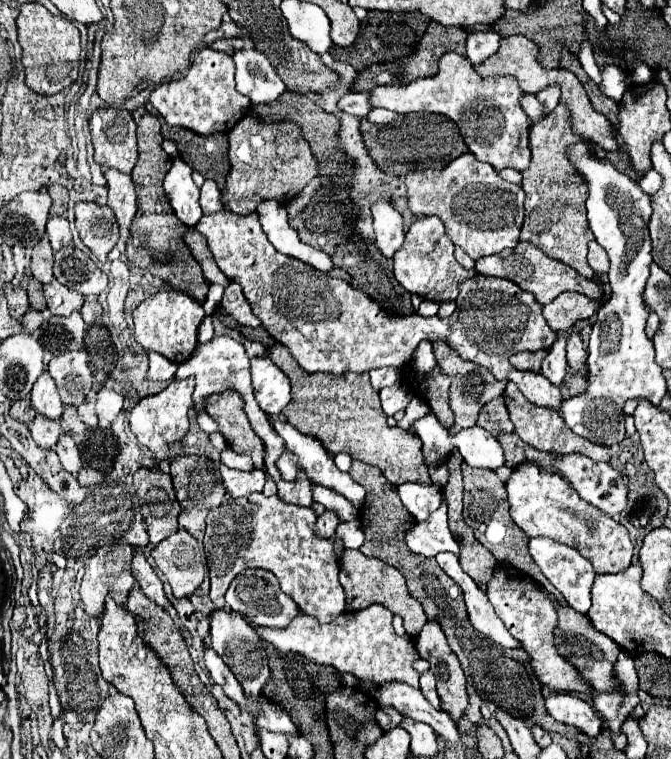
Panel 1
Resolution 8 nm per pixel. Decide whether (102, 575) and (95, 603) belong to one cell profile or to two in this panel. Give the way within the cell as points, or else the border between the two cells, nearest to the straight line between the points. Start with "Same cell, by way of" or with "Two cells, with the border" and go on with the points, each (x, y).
Same cell, by way of (97, 589)

